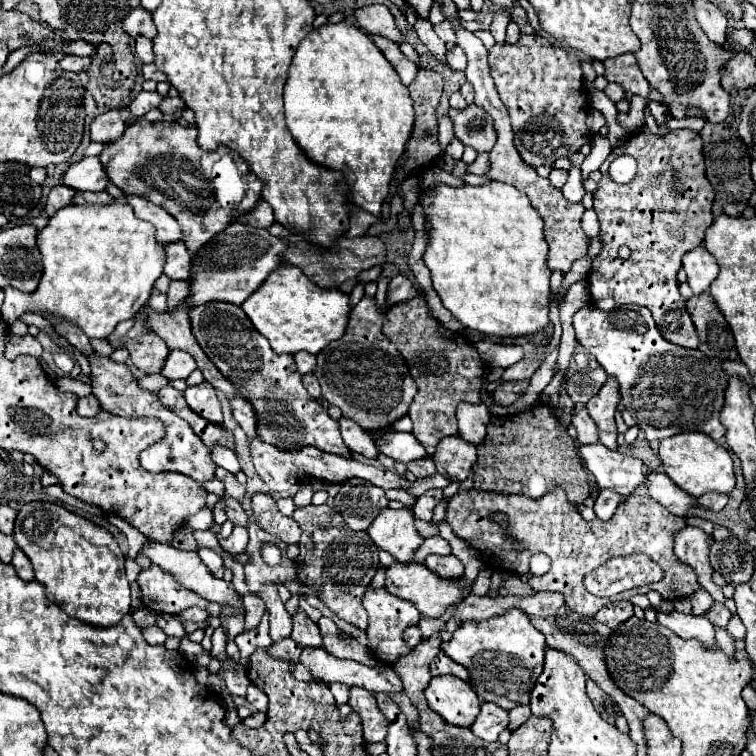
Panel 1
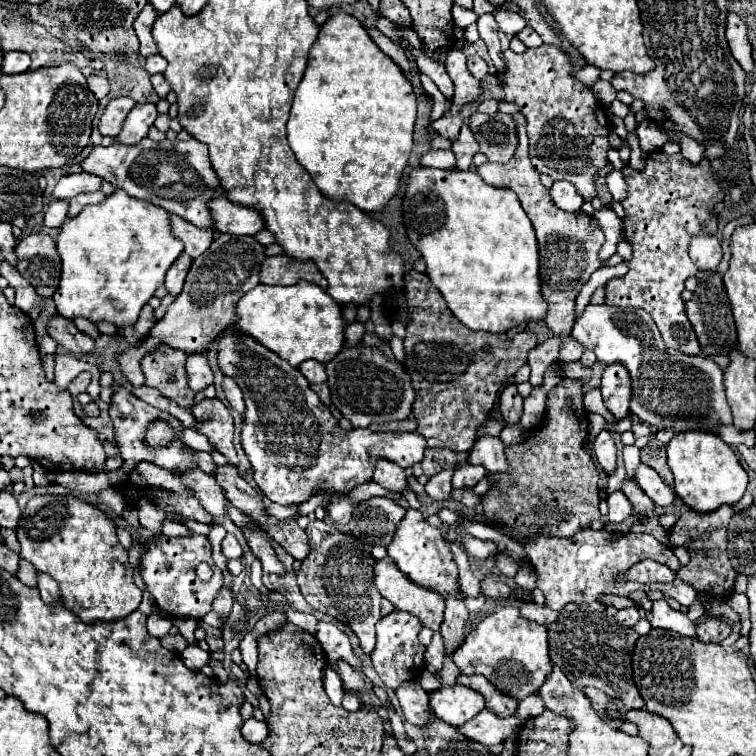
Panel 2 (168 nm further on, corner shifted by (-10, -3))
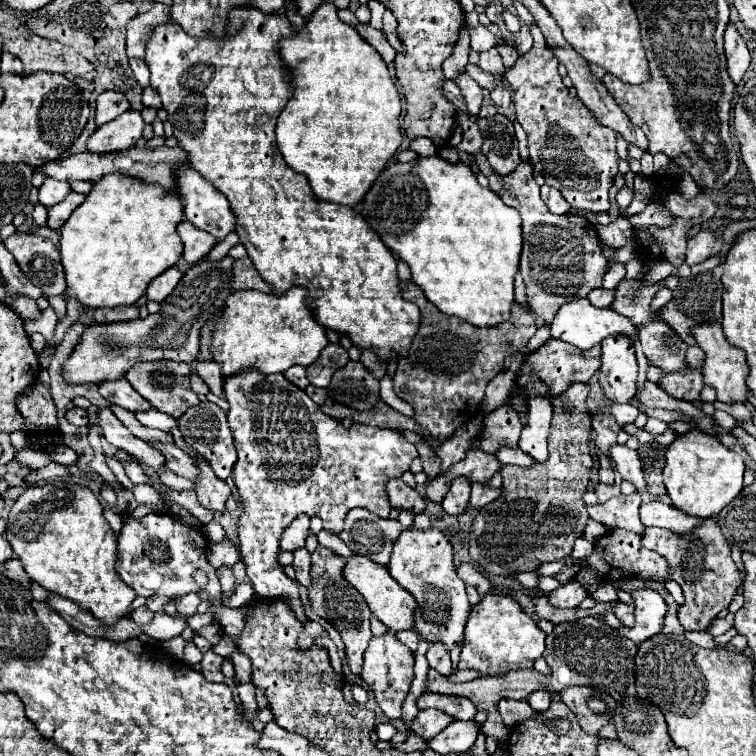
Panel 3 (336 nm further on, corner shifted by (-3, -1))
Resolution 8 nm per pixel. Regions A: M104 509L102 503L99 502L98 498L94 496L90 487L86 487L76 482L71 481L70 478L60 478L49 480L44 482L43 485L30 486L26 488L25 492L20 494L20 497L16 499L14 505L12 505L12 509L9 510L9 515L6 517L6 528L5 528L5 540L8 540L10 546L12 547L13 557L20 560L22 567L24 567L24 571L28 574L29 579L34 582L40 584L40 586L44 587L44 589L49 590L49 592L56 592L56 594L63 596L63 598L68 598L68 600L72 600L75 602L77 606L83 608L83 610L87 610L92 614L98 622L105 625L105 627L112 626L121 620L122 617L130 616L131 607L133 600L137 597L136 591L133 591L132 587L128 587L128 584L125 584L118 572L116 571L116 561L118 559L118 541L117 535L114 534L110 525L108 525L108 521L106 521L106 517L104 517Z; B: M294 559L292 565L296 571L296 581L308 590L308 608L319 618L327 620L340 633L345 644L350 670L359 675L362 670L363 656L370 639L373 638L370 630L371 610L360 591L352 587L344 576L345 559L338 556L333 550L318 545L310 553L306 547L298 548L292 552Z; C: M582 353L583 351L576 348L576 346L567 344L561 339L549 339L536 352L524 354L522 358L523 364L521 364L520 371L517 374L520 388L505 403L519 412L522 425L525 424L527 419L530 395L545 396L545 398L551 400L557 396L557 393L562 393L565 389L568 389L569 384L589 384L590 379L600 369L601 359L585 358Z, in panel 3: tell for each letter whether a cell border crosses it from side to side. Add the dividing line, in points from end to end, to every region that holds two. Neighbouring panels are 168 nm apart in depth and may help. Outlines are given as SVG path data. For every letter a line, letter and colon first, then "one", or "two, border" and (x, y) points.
A: one
B: two, border (311, 553), (310, 582), (306, 586)
C: one

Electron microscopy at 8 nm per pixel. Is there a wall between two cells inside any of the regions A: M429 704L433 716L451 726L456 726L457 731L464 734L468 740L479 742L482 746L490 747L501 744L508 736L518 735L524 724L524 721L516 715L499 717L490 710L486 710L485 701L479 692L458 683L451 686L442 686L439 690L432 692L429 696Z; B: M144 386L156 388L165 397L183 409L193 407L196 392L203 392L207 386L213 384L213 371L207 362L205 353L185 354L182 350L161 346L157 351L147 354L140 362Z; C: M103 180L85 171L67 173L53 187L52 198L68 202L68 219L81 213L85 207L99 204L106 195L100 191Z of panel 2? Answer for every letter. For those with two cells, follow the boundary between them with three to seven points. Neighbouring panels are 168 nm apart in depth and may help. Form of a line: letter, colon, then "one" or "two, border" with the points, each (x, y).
A: two, border (484, 709), (470, 720), (457, 727)
B: two, border (188, 355), (184, 368), (187, 383), (195, 392)
C: two, border (98, 190), (77, 193), (67, 201)

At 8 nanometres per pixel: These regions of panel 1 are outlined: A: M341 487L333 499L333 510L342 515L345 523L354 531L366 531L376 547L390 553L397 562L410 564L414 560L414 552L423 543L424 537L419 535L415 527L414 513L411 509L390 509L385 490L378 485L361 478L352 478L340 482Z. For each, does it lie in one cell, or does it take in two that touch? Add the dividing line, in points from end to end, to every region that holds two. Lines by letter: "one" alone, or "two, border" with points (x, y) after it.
A: two, border (387, 507), (385, 506), (376, 515), (368, 524), (366, 530)

